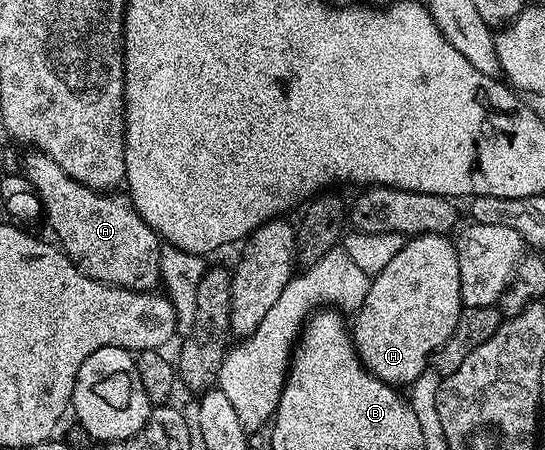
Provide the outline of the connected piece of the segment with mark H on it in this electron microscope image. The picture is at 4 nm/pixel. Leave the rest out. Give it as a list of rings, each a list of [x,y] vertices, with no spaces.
[[[414,234],[406,241],[405,247],[394,256],[391,264],[387,264],[387,268],[383,268],[383,272],[372,275],[367,296],[361,307],[355,311],[354,318],[357,319],[351,322],[351,337],[353,346],[357,350],[357,358],[363,363],[366,370],[371,371],[376,378],[383,380],[388,386],[408,388],[421,373],[430,369],[433,353],[445,343],[447,336],[451,336],[451,332],[455,332],[455,324],[459,324],[462,309],[461,289],[459,288],[459,256],[454,239],[444,234]]]

